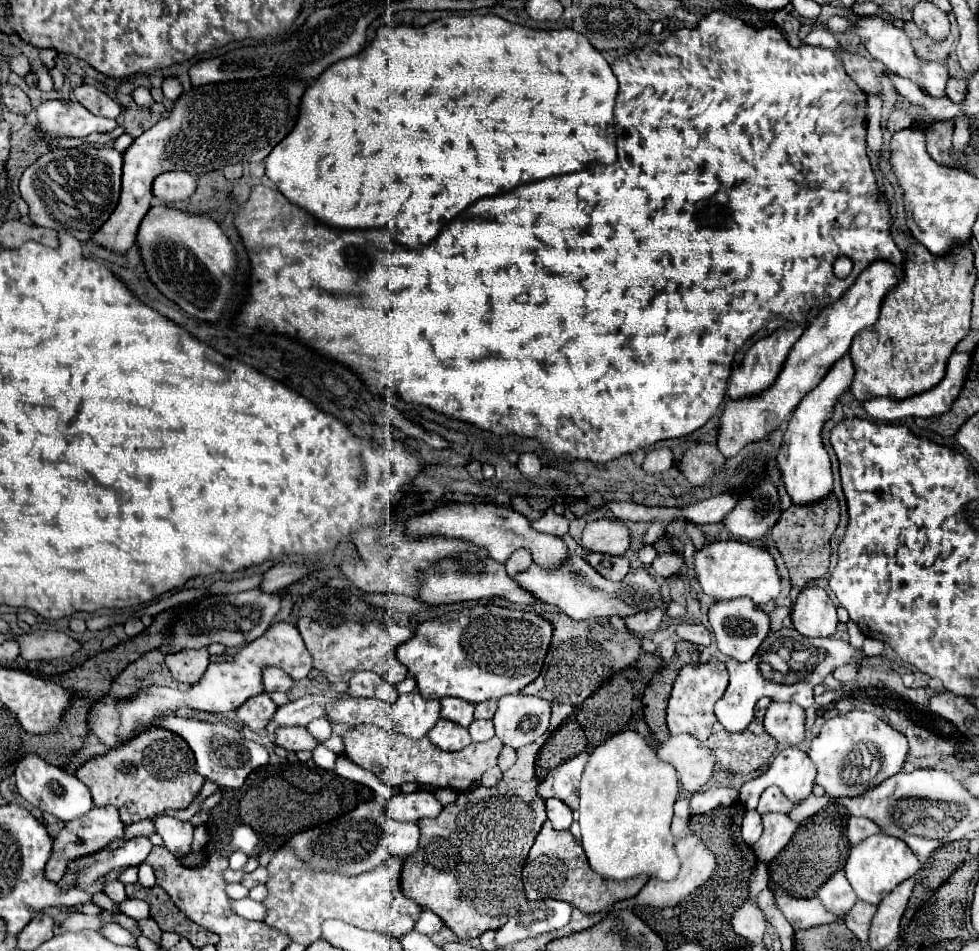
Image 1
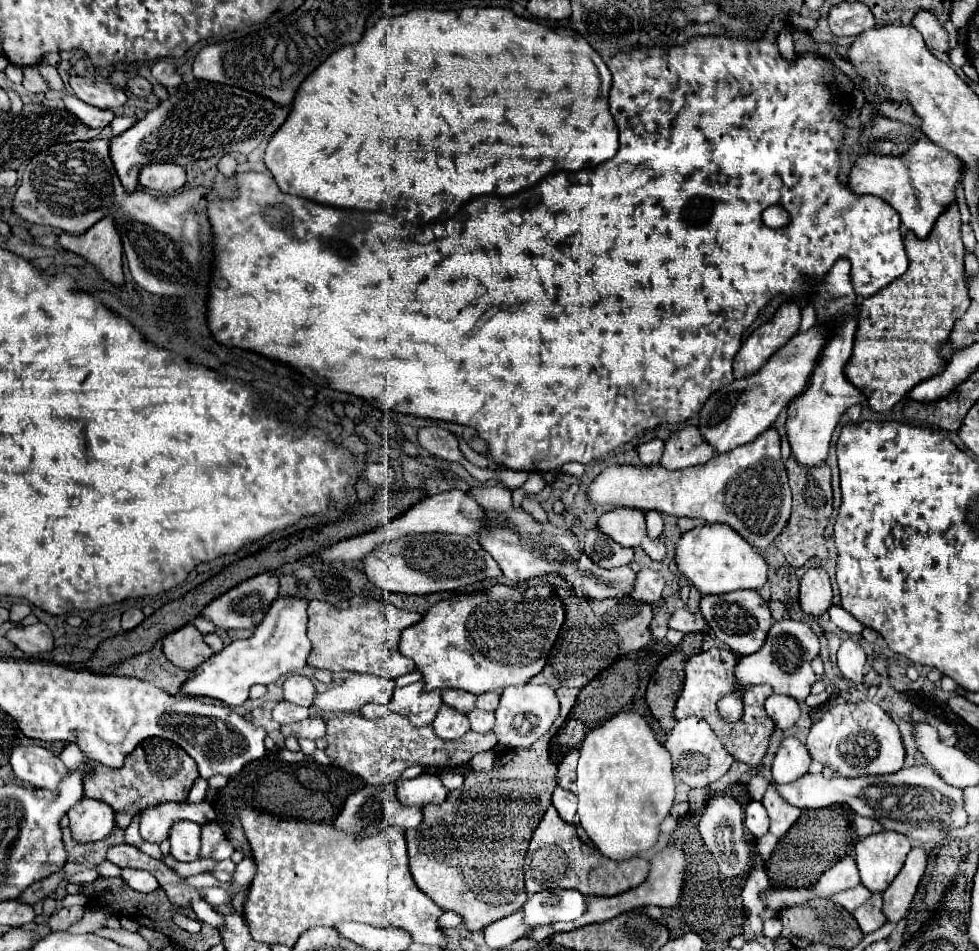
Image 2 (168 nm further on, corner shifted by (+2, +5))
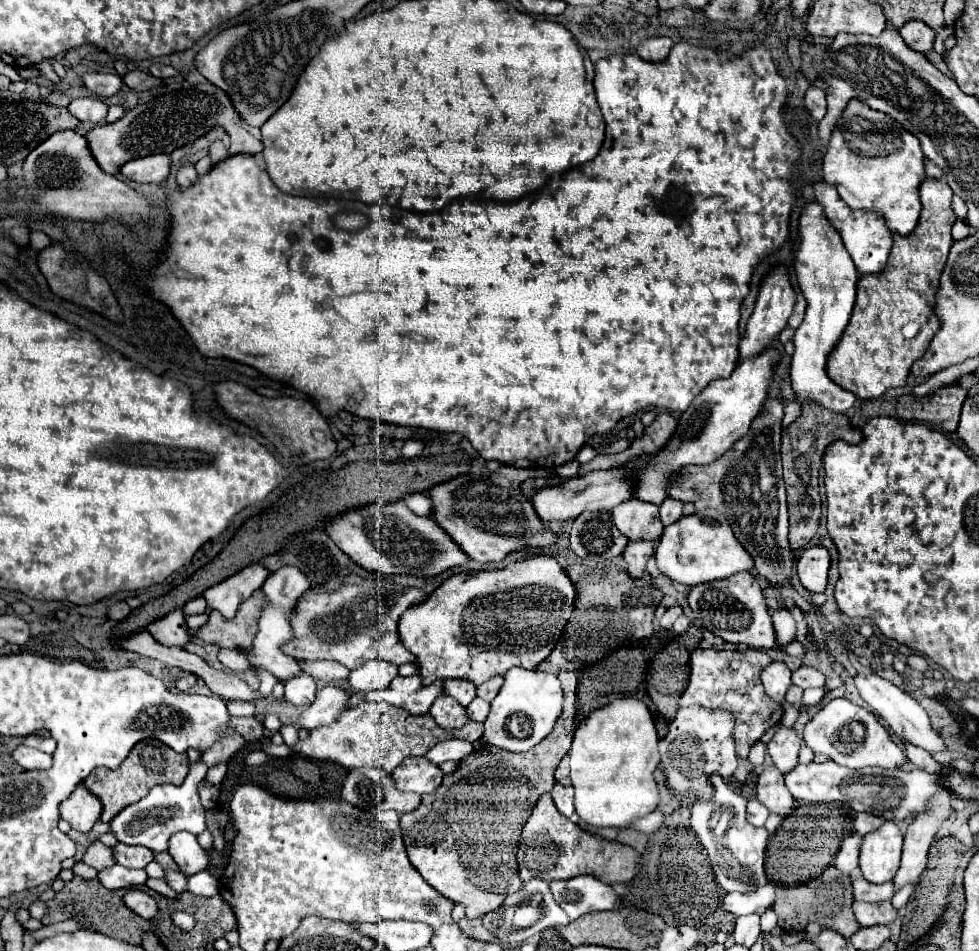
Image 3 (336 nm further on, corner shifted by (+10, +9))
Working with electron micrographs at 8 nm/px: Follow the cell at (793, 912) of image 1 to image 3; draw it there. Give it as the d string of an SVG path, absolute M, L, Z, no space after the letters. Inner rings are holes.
M854 879L852 883L854 887L854 899L856 901L888 901L894 895L894 883L882 883L882 885L874 885L868 883L866 879Z

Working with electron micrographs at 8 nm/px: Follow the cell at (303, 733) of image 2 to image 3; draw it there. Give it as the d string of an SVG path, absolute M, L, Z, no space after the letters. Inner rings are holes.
M324 687L318 691L316 701L300 715L300 723L304 729L316 729L322 725L330 725L340 717L342 711L348 709L350 693L340 687Z

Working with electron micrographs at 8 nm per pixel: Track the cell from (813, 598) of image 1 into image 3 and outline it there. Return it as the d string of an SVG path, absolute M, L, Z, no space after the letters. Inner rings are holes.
M816 545L800 553L798 579L806 591L824 593L828 583L828 569L830 569L830 553L826 547Z

